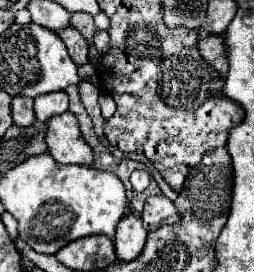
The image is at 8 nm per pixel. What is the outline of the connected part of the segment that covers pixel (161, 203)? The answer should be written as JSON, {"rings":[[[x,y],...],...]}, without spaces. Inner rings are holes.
{"rings":[[[151,195],[145,201],[141,219],[143,219],[143,227],[147,231],[155,231],[161,225],[173,225],[179,223],[179,213],[173,205],[173,201],[169,201],[165,195]]]}

